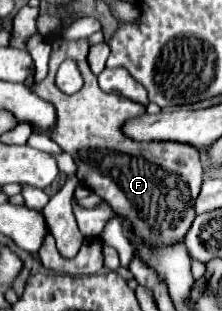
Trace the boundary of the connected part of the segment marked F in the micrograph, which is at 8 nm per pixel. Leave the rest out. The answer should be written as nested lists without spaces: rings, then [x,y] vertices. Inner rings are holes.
[[[55,36],[51,40],[51,46],[53,50],[49,58],[49,74],[43,82],[33,86],[33,92],[57,108],[57,128],[49,132],[49,136],[63,148],[63,152],[73,156],[77,164],[77,178],[81,180],[81,184],[85,184],[103,200],[107,200],[117,216],[125,216],[125,220],[129,220],[131,224],[131,234],[135,234],[149,248],[163,248],[163,246],[183,242],[195,220],[195,198],[199,196],[199,188],[203,182],[203,166],[199,160],[199,150],[183,142],[137,142],[125,136],[123,124],[127,120],[143,116],[145,106],[129,98],[123,98],[121,94],[107,94],[99,88],[97,76],[93,76],[93,72],[87,66],[87,50],[89,50],[87,40],[69,42],[69,40],[63,40],[61,36]],[[65,58],[75,60],[83,76],[83,88],[71,96],[63,94],[55,86],[57,68],[61,62],[65,62]]]

